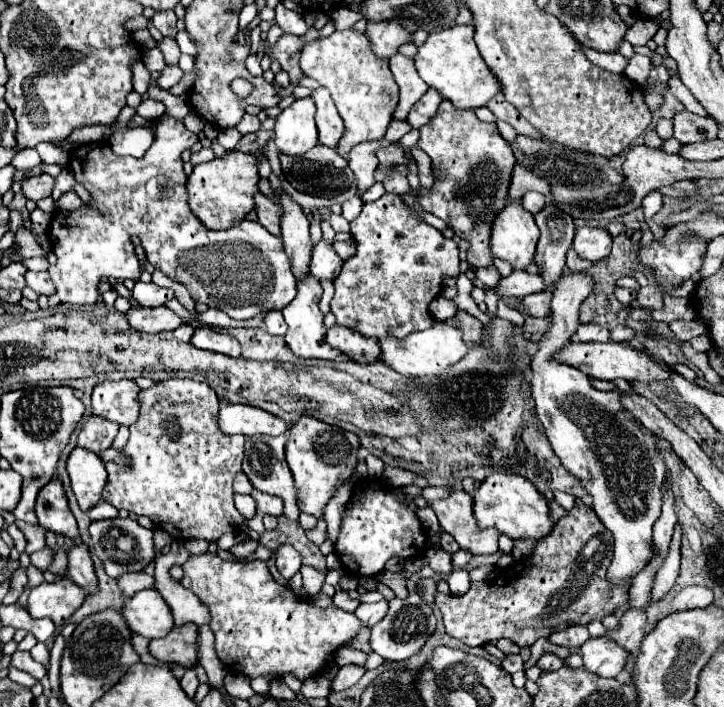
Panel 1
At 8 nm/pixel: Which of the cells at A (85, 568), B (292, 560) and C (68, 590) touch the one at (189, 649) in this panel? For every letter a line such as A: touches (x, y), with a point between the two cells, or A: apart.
A: apart
B: apart
C: apart

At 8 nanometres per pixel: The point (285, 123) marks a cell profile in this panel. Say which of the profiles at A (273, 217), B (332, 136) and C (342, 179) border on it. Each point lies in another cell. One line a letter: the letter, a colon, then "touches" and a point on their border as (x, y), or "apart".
A: apart
B: touches (314, 118)
C: touches (301, 154)

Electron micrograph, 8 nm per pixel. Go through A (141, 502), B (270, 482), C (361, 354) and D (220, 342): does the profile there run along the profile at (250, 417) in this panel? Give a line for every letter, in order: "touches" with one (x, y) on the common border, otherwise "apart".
A: touches (219, 426)
B: touches (266, 435)
C: apart
D: apart

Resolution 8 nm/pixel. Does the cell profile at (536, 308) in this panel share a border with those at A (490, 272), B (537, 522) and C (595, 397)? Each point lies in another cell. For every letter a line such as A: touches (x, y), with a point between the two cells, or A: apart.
A: apart
B: apart
C: touches (550, 301)

